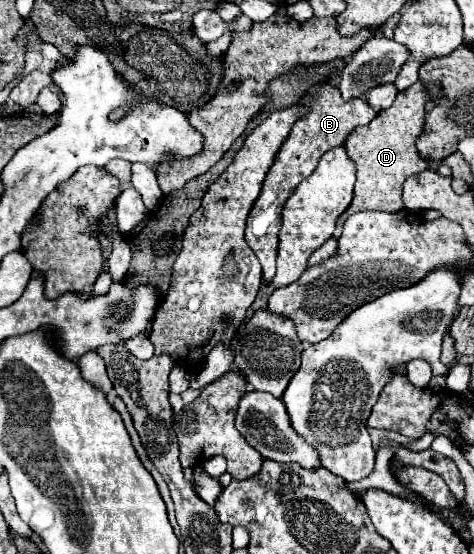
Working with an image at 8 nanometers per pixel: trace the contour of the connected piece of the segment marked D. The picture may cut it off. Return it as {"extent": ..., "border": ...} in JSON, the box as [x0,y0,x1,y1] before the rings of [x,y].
{"extent":[334,82,444,238],"border":[[[416,82],[414,86],[398,92],[396,100],[390,108],[378,112],[378,116],[366,124],[356,128],[348,140],[344,142],[350,160],[356,164],[356,192],[354,200],[344,214],[340,214],[334,230],[334,238],[340,238],[342,226],[348,216],[362,210],[384,210],[384,212],[398,212],[404,208],[402,202],[402,184],[408,176],[422,172],[428,168],[428,162],[418,154],[416,140],[424,132],[424,104],[434,98],[444,98],[442,86],[438,84],[424,84]]]}

